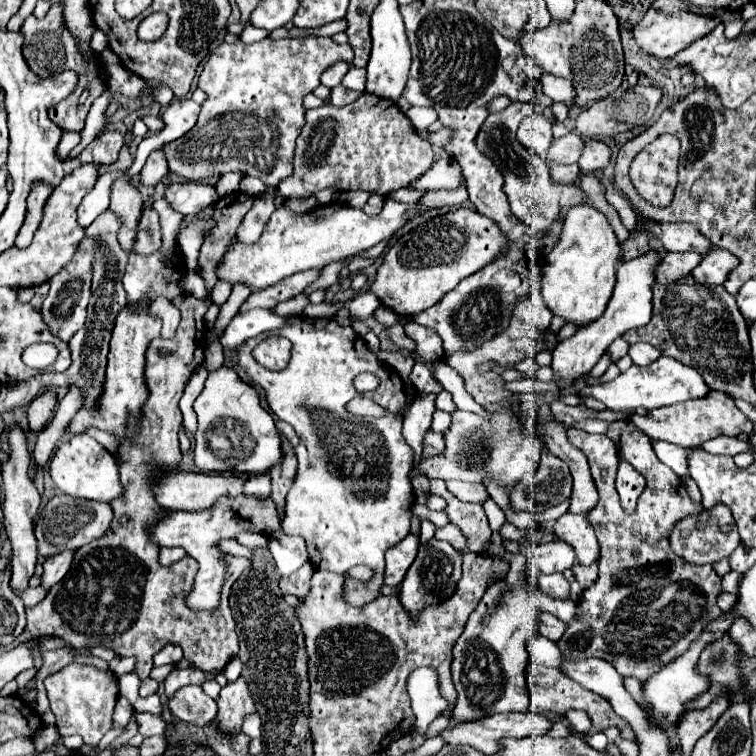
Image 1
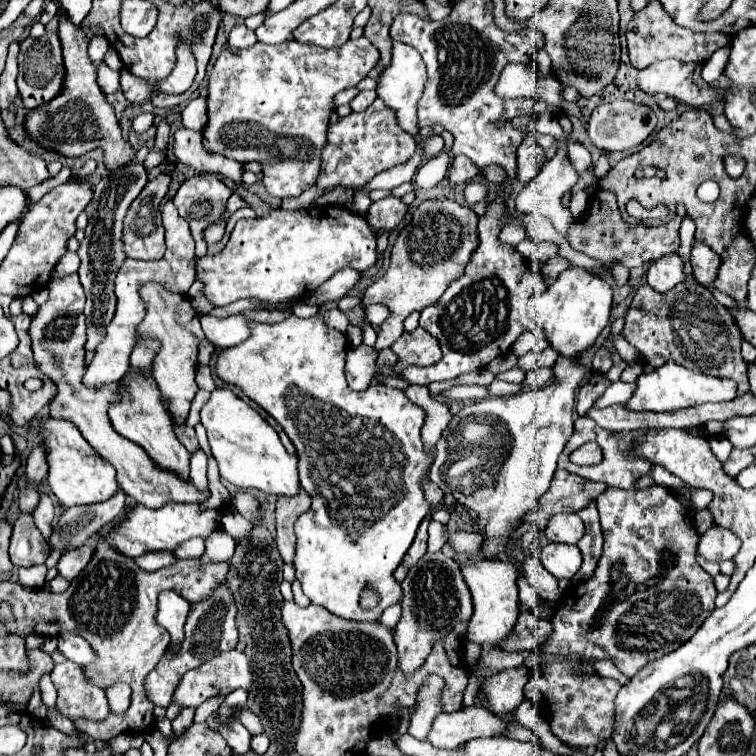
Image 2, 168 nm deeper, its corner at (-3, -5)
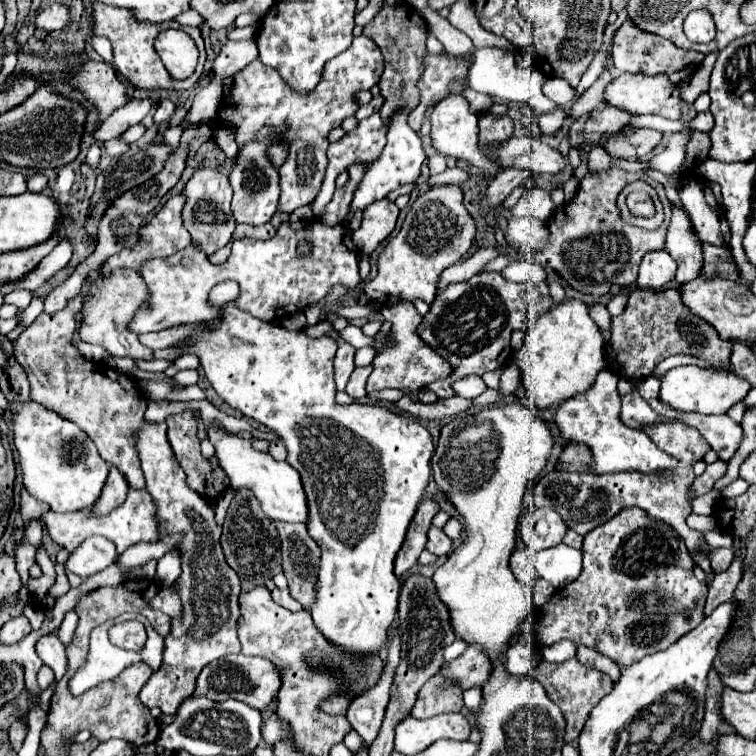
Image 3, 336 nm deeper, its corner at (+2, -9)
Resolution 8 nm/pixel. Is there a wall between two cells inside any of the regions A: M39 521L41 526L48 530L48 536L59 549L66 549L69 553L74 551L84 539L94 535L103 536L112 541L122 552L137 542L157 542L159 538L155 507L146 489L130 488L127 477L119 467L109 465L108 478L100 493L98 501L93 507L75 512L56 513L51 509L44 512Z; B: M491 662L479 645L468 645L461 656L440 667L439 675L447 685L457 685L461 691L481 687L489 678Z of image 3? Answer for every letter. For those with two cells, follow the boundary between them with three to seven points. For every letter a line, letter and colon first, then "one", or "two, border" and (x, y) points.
A: two, border (130, 488), (125, 495), (124, 501), (106, 513), (98, 514), (92, 509), (93, 507)
B: one

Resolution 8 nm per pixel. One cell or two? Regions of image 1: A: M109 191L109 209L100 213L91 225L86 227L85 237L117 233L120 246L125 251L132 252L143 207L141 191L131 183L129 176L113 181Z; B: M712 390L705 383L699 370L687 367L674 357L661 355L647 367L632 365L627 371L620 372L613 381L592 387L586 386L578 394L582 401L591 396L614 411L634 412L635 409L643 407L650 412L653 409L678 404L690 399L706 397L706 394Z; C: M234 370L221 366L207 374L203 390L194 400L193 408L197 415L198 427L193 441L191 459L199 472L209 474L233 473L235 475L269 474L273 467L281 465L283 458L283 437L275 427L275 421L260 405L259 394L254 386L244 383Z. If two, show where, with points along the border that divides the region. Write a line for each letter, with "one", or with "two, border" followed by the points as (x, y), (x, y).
A: two, border (109, 207), (119, 222), (117, 233)
B: one
C: one

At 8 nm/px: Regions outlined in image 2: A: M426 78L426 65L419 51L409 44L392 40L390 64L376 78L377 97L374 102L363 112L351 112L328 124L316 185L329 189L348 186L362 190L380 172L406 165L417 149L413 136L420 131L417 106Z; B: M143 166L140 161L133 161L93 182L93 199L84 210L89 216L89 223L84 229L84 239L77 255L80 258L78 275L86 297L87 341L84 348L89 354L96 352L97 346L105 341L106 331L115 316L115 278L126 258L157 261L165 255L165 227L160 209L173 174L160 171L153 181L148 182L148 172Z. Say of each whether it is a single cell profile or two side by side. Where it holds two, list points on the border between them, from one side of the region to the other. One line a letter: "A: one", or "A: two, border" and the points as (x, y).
A: two, border (377, 97), (393, 111), (399, 124), (412, 136)
B: two, border (147, 181), (132, 201), (123, 218), (122, 242), (124, 253), (128, 257)

